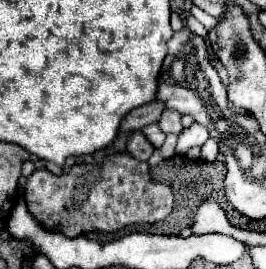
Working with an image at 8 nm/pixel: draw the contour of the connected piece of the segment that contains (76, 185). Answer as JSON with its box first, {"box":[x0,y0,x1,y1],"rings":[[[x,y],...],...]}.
{"box":[25,153,173,237],"rings":[[[117,153],[101,165],[75,165],[65,175],[53,175],[45,169],[35,171],[27,179],[25,201],[45,229],[79,237],[91,231],[111,233],[127,225],[157,223],[171,213],[173,191],[151,179],[147,163],[137,161],[129,153]]]}

